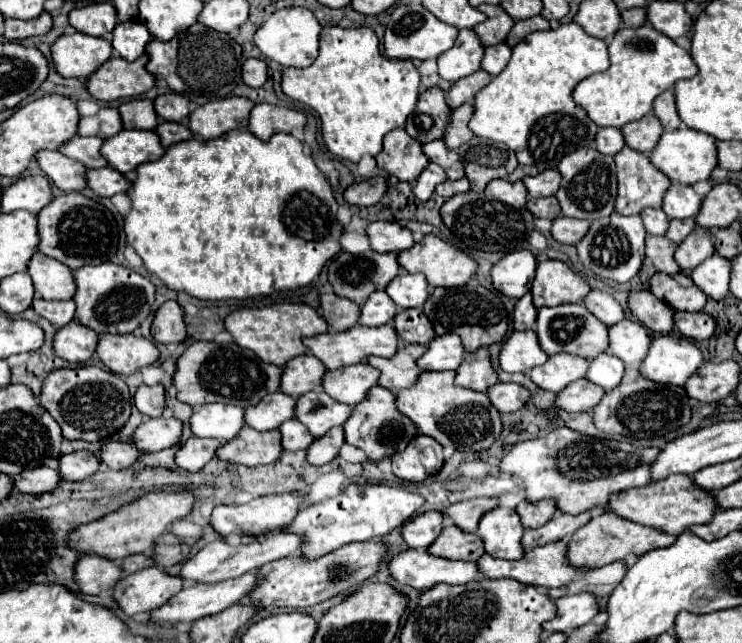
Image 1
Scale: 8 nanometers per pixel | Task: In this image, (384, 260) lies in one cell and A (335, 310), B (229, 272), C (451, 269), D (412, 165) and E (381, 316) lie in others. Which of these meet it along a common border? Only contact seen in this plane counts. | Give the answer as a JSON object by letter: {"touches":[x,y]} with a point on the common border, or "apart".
{"A":{"touches":[346,298]},"B":{"touches":[332,257]},"C":{"touches":[397,262]},"D":"apart","E":{"touches":[370,293]}}

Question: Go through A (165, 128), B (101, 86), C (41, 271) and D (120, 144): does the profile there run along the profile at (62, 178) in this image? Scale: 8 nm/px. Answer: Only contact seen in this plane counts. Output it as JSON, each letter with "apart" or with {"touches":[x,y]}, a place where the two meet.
{"A":"apart","B":"apart","C":"apart","D":"apart"}

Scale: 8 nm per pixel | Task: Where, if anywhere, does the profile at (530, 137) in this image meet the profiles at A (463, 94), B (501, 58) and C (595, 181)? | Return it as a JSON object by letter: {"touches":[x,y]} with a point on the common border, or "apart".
{"A":{"touches":[481,88]},"B":{"touches":[506,64]},"C":{"touches":[572,151]}}

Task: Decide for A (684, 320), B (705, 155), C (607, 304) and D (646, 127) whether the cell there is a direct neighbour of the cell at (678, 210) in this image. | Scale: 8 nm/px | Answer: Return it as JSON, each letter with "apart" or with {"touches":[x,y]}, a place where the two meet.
{"A":"apart","B":{"touches":[682,183]},"C":"apart","D":"apart"}

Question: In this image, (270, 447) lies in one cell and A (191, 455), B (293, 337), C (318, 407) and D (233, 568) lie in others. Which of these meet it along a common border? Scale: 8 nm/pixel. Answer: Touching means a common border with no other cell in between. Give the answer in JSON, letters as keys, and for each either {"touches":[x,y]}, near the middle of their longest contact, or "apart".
{"A":{"touches":[216,451]},"B":"apart","C":"apart","D":"apart"}

